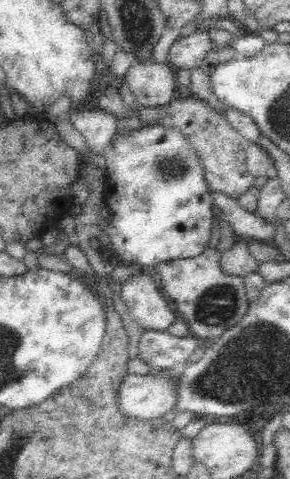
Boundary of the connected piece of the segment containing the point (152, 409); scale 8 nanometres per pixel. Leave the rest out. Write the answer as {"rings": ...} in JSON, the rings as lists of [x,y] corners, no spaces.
{"rings":[[[174,368],[158,376],[127,375],[117,391],[116,407],[126,419],[155,419],[174,409],[177,399]]]}

